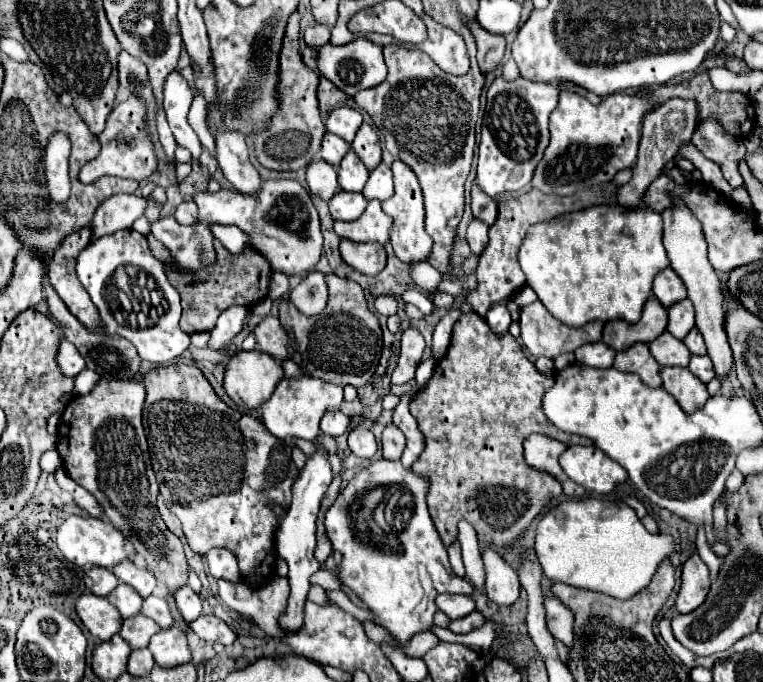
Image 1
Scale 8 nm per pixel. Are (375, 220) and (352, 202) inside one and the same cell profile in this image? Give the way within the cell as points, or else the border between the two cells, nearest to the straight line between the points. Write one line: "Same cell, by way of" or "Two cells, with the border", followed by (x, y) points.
Two cells, with the border (334, 221), (357, 220), (357, 218), (361, 217), (362, 213), (365, 211), (368, 201)

